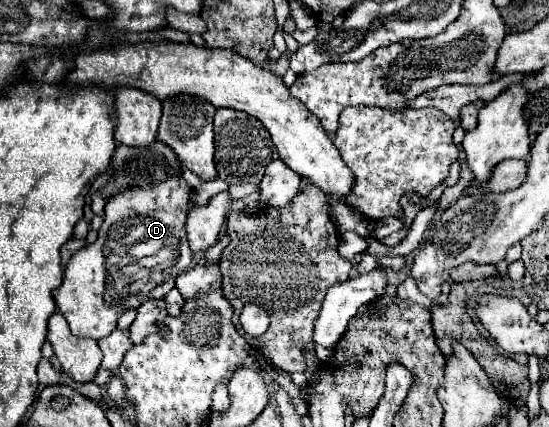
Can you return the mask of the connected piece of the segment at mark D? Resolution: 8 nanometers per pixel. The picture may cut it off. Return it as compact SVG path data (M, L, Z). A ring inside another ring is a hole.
M170 176L154 186L132 186L108 198L108 204L130 204L132 212L124 206L108 206L98 240L72 254L62 284L52 290L56 308L68 320L70 332L82 338L106 338L122 312L138 308L148 298L164 298L174 288L174 278L192 264L184 230L192 206L190 196L192 188L180 176ZM100 238L106 238L106 254L102 254Z

